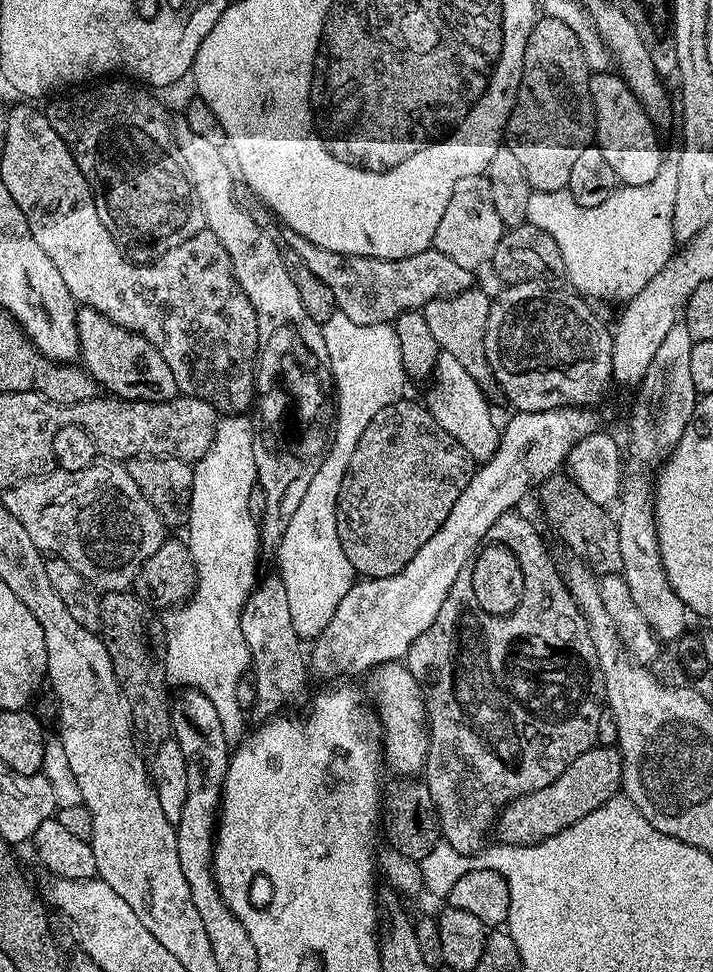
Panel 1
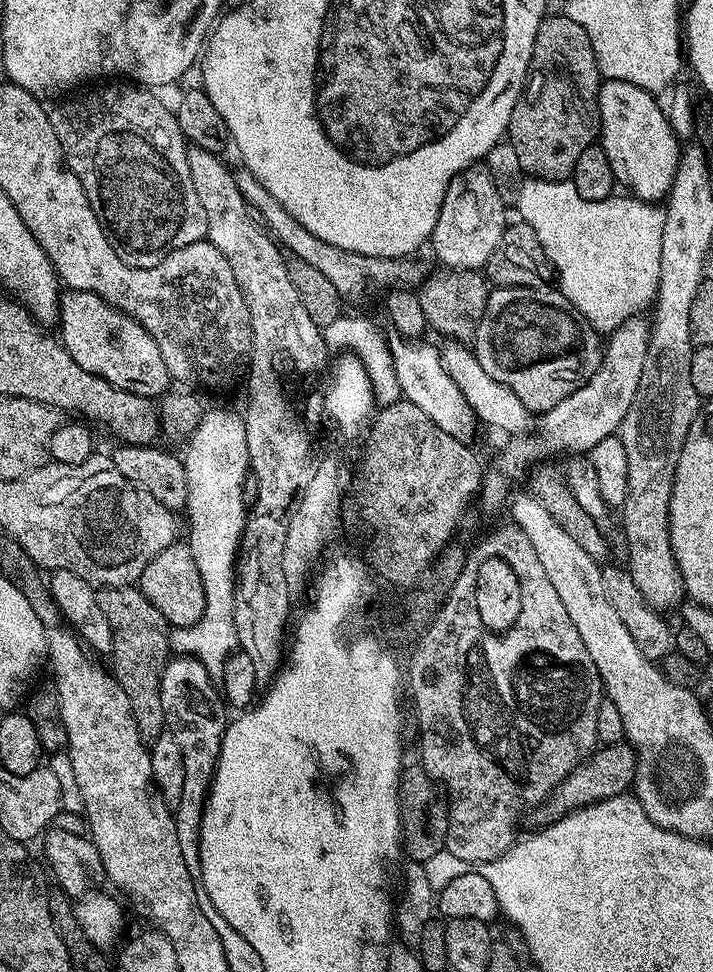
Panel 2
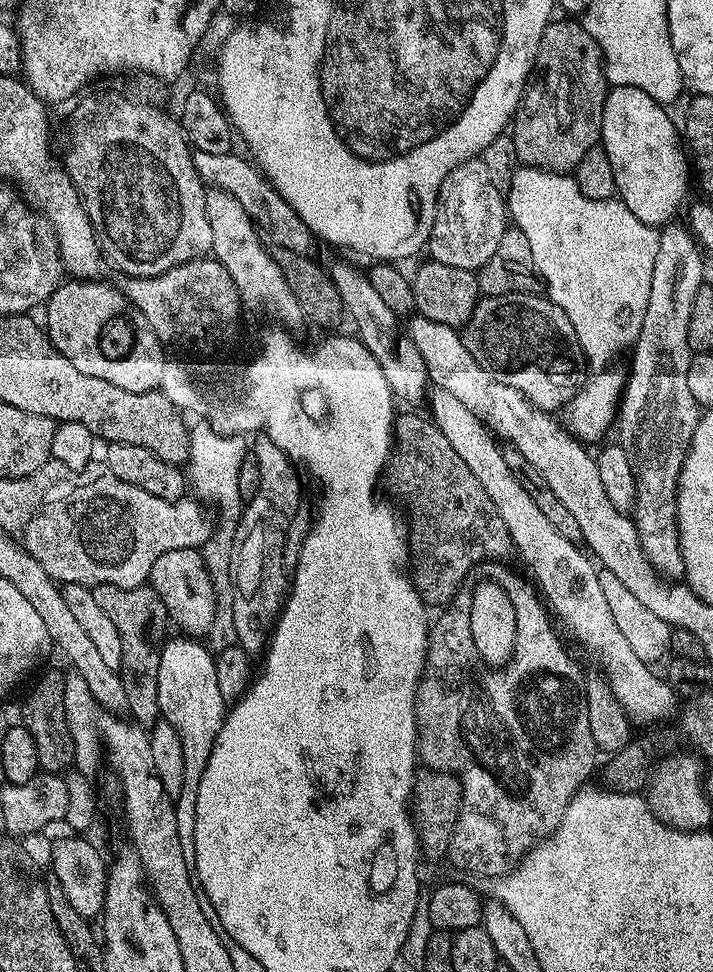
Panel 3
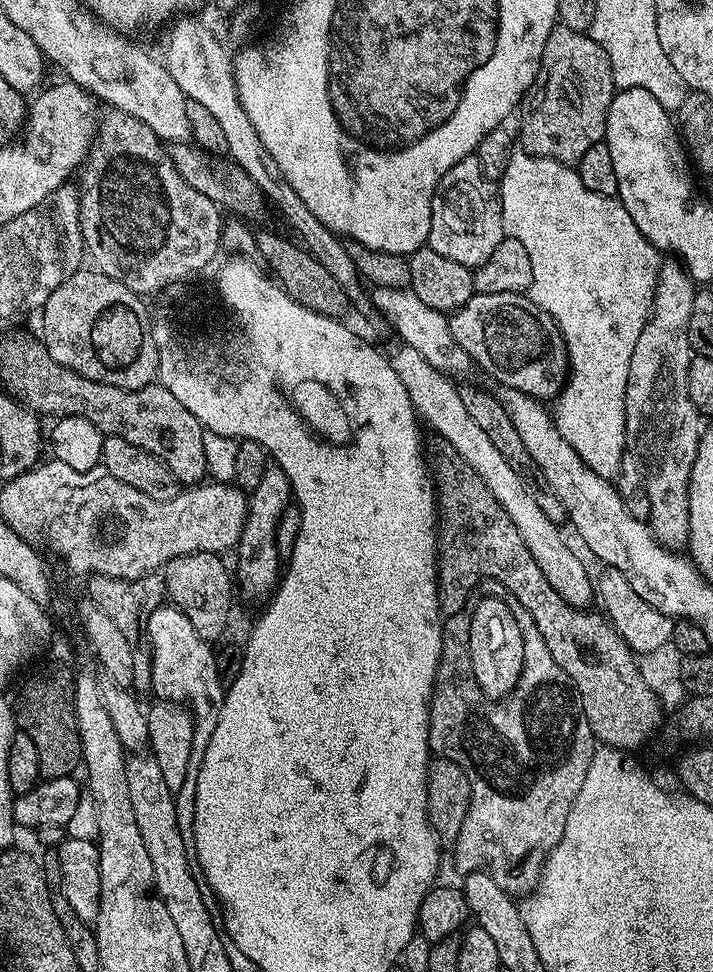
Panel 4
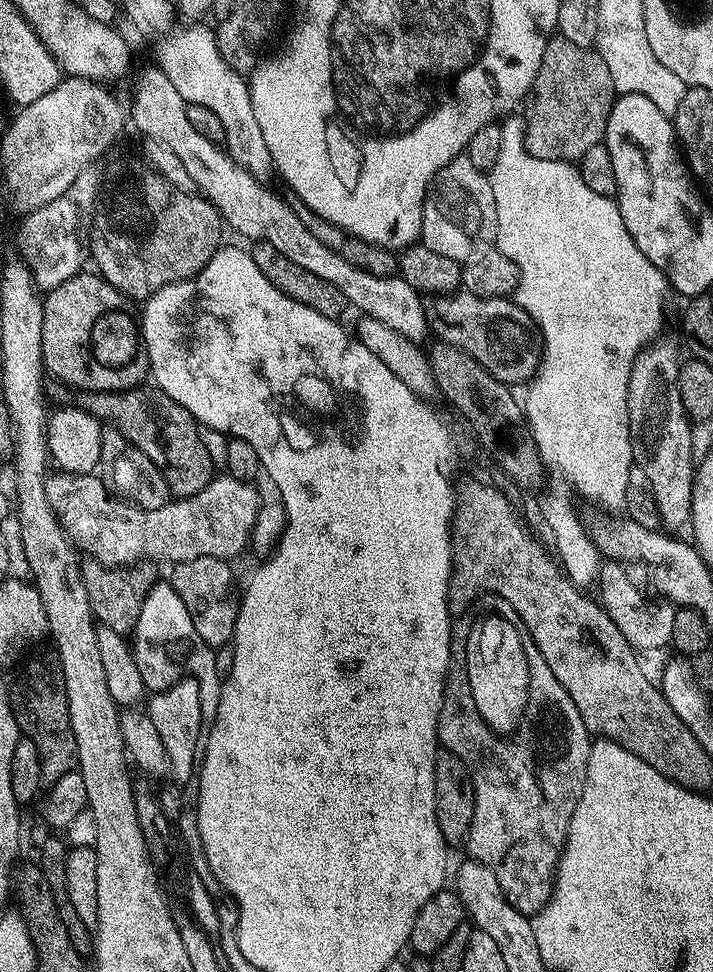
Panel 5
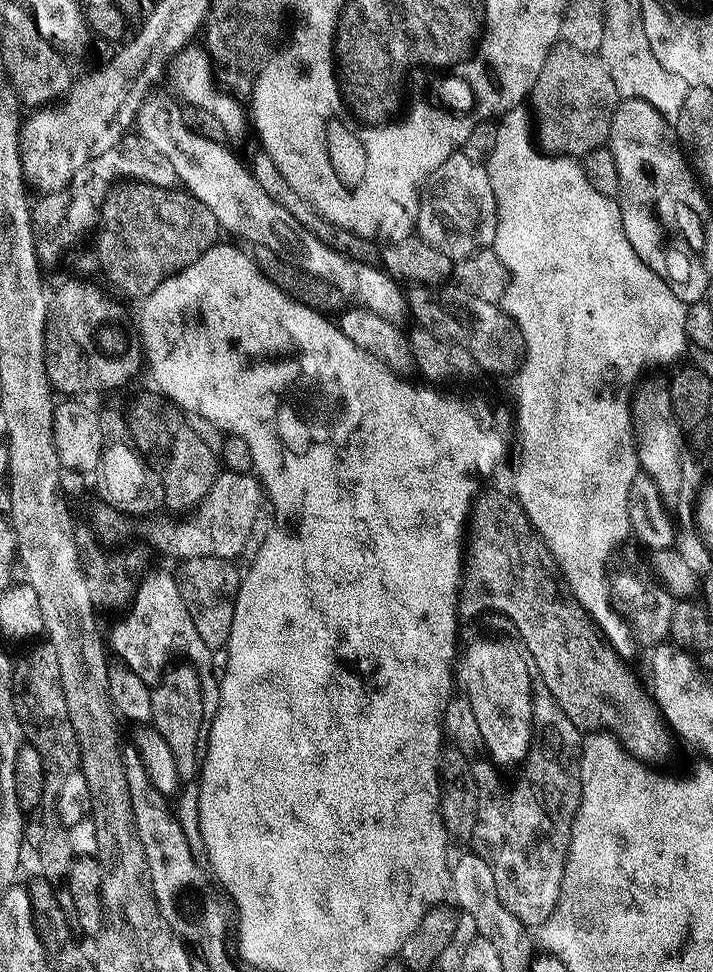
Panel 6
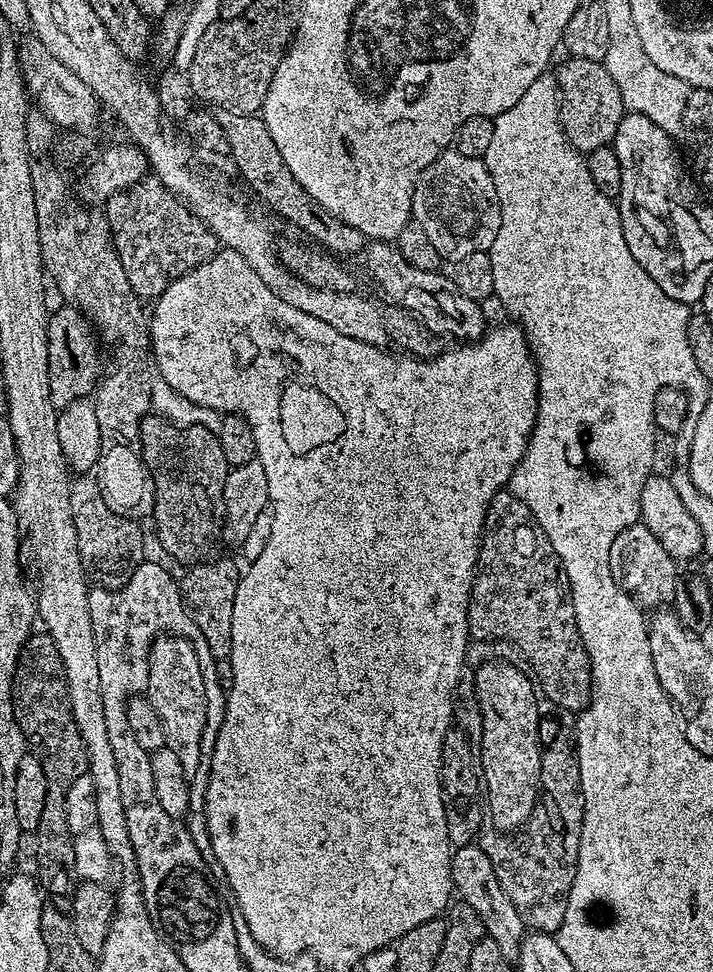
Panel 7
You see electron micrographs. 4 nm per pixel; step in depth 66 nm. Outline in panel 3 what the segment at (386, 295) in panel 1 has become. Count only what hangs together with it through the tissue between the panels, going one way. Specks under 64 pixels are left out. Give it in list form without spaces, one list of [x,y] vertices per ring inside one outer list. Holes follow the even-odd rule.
[[[202,151],[192,152],[192,165],[200,176],[203,183],[216,187],[219,191],[227,192],[228,195],[238,199],[242,208],[246,210],[251,219],[259,226],[266,228],[269,241],[275,246],[282,246],[285,251],[309,253],[314,242],[314,235],[302,220],[301,216],[285,198],[282,197],[275,186],[268,181],[260,168],[231,152],[226,155],[205,154]]]

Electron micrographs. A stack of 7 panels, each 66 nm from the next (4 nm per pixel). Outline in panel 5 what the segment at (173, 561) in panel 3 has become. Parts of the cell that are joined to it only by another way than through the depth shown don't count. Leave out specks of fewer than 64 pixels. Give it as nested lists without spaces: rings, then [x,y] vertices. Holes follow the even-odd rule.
[[[203,556],[187,560],[175,565],[171,570],[172,588],[186,602],[186,610],[190,610],[190,618],[194,622],[194,630],[210,645],[213,650],[227,645],[236,629],[236,609],[234,596],[232,600],[232,567],[226,560],[213,556]]]

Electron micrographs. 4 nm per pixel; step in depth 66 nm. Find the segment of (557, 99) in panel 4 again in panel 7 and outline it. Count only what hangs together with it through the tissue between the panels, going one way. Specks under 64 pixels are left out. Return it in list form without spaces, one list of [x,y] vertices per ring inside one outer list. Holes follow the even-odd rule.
[[[572,56],[554,72],[558,89],[560,127],[568,143],[581,154],[607,148],[615,141],[620,120],[626,114],[622,94],[614,86],[614,78],[598,60],[587,60]]]

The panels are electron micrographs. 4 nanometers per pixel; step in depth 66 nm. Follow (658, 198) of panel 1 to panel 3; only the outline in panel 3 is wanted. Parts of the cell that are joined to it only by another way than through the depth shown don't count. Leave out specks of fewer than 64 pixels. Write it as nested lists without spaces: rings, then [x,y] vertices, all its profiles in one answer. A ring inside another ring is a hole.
[[[527,166],[517,167],[512,173],[512,182],[506,188],[506,212],[510,217],[511,223],[526,234],[526,242],[530,242],[531,253],[534,254],[534,266],[537,273],[542,277],[542,284],[546,289],[549,300],[555,302],[570,318],[570,322],[576,331],[578,342],[584,351],[584,359],[587,367],[592,370],[604,370],[608,364],[620,351],[631,349],[635,345],[642,318],[646,318],[646,306],[650,302],[650,278],[654,278],[654,262],[658,258],[658,242],[660,232],[653,225],[647,224],[642,218],[636,218],[632,211],[626,207],[624,201],[619,198],[611,200],[587,200],[578,190],[575,179],[571,175],[563,172],[548,172],[544,168],[529,168]]]

